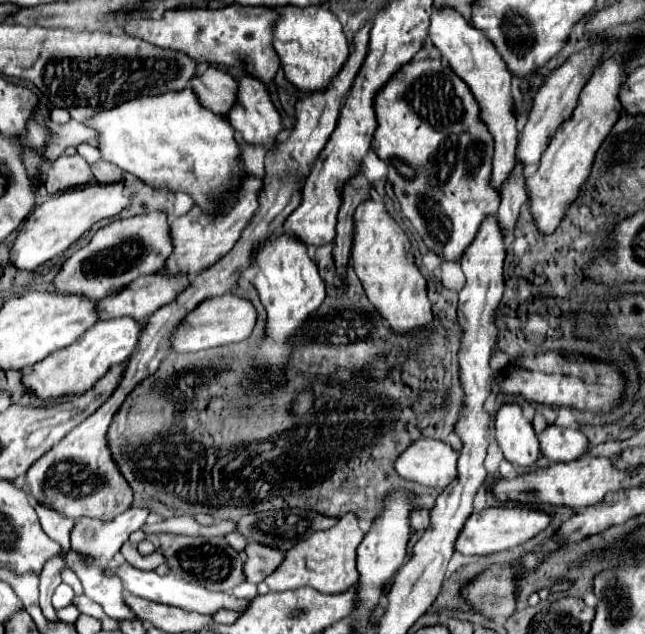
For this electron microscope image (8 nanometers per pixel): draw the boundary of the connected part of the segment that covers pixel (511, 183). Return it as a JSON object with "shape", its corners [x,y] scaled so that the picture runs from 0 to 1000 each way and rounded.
{"shape":[[[802,254],[798,270],[792,270],[792,282],[786,282],[786,289],[780,289],[777,326],[771,333],[774,355],[777,355],[780,368],[786,371],[786,383],[792,383],[792,377],[795,377],[792,364],[795,364],[798,349],[805,342],[805,330],[817,317],[817,298],[811,295],[811,289],[814,289],[811,263],[805,263],[805,254]]]}

